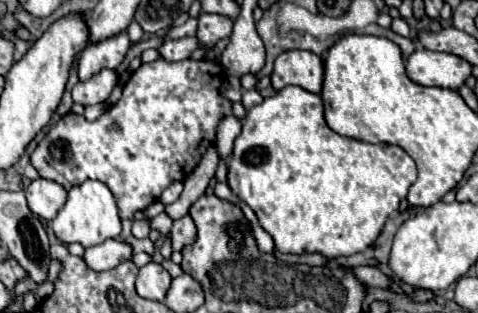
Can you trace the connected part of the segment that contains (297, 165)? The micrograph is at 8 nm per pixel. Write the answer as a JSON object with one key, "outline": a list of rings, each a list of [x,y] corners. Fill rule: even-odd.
{"outline":[[[285,86],[275,96],[265,98],[261,104],[253,106],[249,110],[249,114],[245,116],[245,120],[241,120],[241,124],[243,124],[243,130],[235,140],[233,156],[227,162],[229,164],[227,182],[229,182],[229,188],[255,212],[255,216],[259,220],[259,226],[273,238],[275,250],[279,250],[283,254],[305,254],[305,252],[315,254],[315,252],[319,252],[327,258],[337,258],[337,256],[351,256],[351,254],[363,252],[365,248],[369,248],[377,240],[377,236],[379,236],[381,228],[385,226],[389,214],[393,214],[399,208],[399,202],[407,196],[409,186],[417,180],[415,162],[405,150],[401,150],[399,146],[389,146],[389,144],[365,144],[365,142],[357,142],[353,138],[347,138],[347,136],[341,136],[341,134],[333,132],[327,126],[325,116],[323,116],[323,100],[317,94],[303,90],[301,86]]]}

